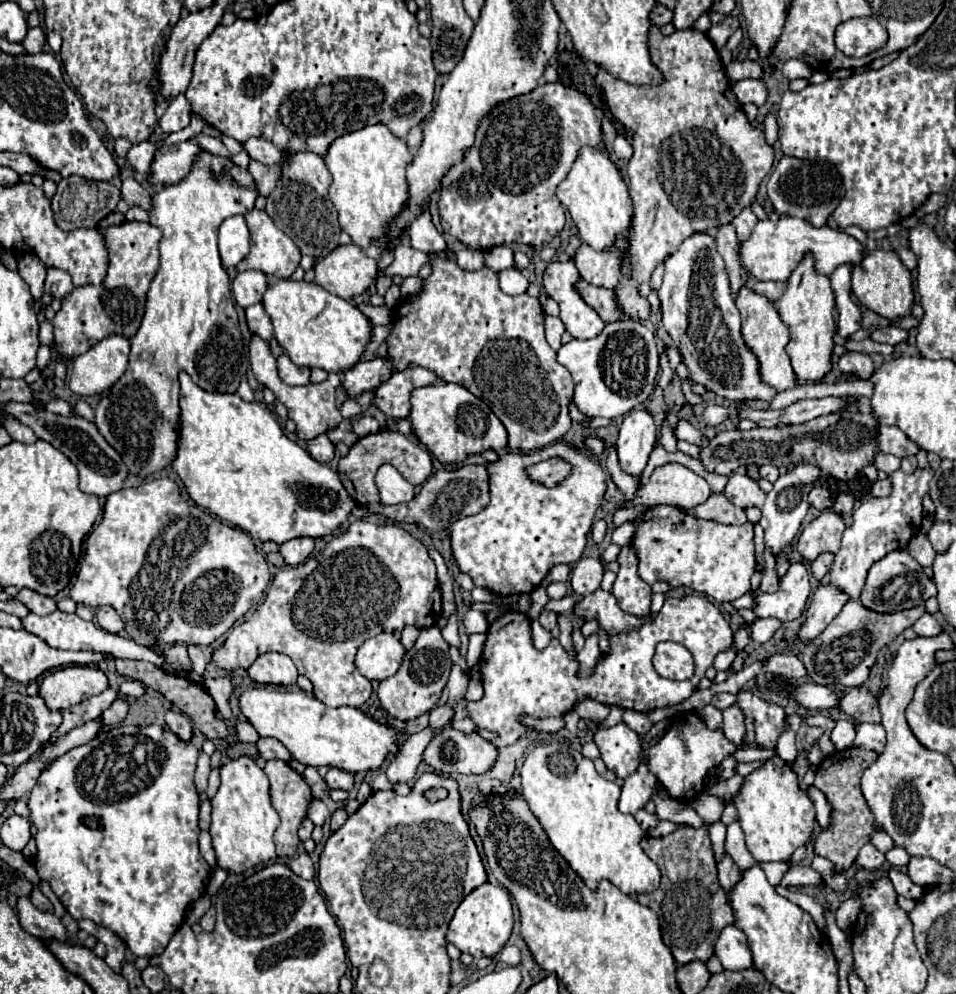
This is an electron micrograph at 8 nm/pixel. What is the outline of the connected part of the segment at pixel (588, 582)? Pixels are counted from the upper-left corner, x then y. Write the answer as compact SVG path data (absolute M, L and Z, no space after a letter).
M582 558L572 568L572 578L570 578L572 590L578 596L592 594L592 592L596 592L600 588L602 576L604 576L604 566L602 566L600 560L596 560L596 558Z

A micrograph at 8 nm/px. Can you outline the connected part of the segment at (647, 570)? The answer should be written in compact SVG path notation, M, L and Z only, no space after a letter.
M652 506L636 522L632 546L640 560L638 574L644 582L666 580L672 588L686 586L716 602L734 602L752 590L754 540L752 524L728 526L712 520L698 520L674 506Z

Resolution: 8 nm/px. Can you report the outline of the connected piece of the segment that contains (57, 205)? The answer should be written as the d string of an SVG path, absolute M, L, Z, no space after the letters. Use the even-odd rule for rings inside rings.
M80 178L74 184L68 182L68 188L72 190L70 196L54 196L54 200L52 200L54 220L64 232L76 230L76 228L96 228L104 216L108 216L116 210L116 204L120 200L120 188L116 188L112 182L96 182L96 180Z

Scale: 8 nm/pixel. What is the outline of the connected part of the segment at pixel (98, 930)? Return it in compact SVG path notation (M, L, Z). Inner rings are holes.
M80 920L78 926L80 926L82 930L86 930L88 934L96 936L100 942L106 944L108 956L106 956L104 960L106 960L106 964L108 964L114 972L120 972L120 966L122 966L122 960L124 960L124 952L126 952L124 940L120 940L112 930L104 928L104 926L98 926L98 924L92 922L92 920Z

